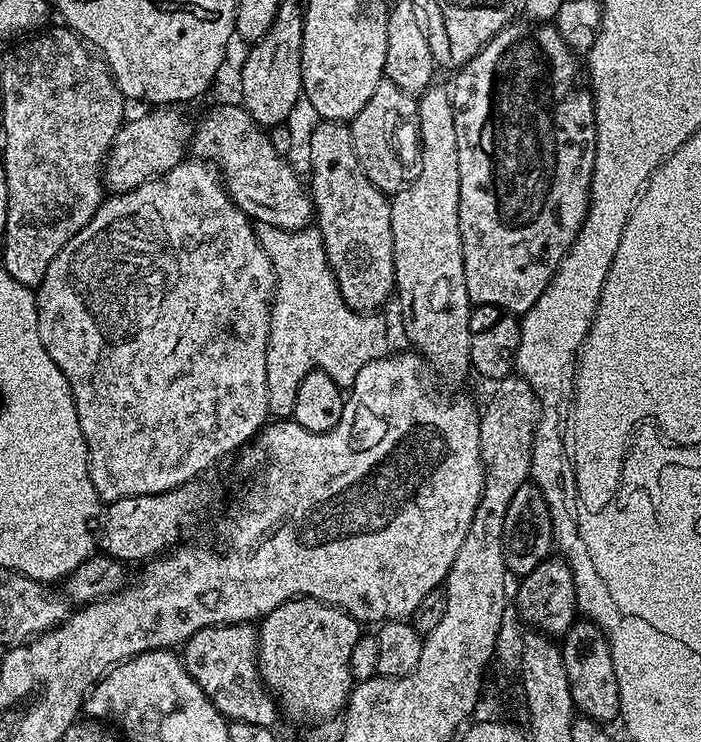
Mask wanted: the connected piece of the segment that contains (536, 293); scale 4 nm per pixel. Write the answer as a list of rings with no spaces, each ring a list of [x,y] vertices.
[[[513,22],[502,29],[470,62],[455,73],[456,85],[451,85],[454,130],[458,130],[458,178],[460,179],[460,201],[458,222],[462,238],[462,258],[466,274],[466,294],[473,305],[485,304],[488,308],[501,308],[504,314],[523,314],[542,298],[542,290],[550,286],[550,278],[558,270],[562,258],[570,250],[574,238],[582,230],[588,213],[588,199],[592,196],[592,175],[596,153],[596,119],[592,105],[592,89],[585,69],[578,61],[577,53],[558,34],[552,22]]]

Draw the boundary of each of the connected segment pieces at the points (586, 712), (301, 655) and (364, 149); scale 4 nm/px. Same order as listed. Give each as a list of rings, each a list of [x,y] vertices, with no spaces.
[[[577,618],[562,638],[562,658],[577,713],[603,725],[607,725],[608,720],[615,721],[620,715],[618,678],[614,674],[614,658],[604,631],[591,618]]]
[[[287,600],[263,617],[258,624],[260,677],[276,697],[279,711],[292,720],[339,717],[352,695],[350,650],[354,650],[360,635],[361,621],[320,600]]]
[[[382,82],[370,102],[362,106],[359,114],[350,121],[354,138],[354,154],[370,178],[370,182],[379,192],[395,194],[409,188],[422,170],[420,153],[420,131],[418,130],[418,100],[398,86]]]

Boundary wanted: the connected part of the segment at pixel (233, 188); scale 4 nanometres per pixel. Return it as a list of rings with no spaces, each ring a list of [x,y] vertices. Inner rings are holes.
[[[239,103],[220,104],[217,108],[210,109],[201,118],[200,125],[195,125],[190,148],[199,159],[218,169],[228,197],[247,214],[249,220],[256,224],[269,224],[287,232],[297,232],[299,228],[309,227],[313,223],[312,198],[305,181],[294,172],[287,159],[274,150],[269,133],[256,124],[254,118]]]

